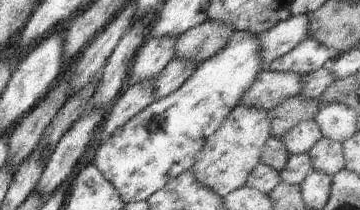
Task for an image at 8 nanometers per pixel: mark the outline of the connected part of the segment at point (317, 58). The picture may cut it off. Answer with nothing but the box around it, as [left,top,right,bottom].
[270,36,340,75]

